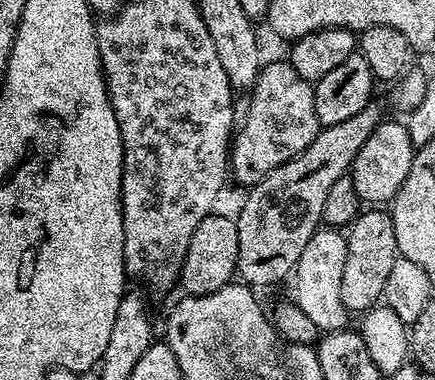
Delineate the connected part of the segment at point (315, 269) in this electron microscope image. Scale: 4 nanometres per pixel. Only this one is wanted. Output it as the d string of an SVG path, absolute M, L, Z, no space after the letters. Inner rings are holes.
M320 228L307 241L307 246L294 267L294 302L322 332L342 330L348 326L348 319L351 319L339 297L344 262L347 257L346 241L347 237L336 228Z

